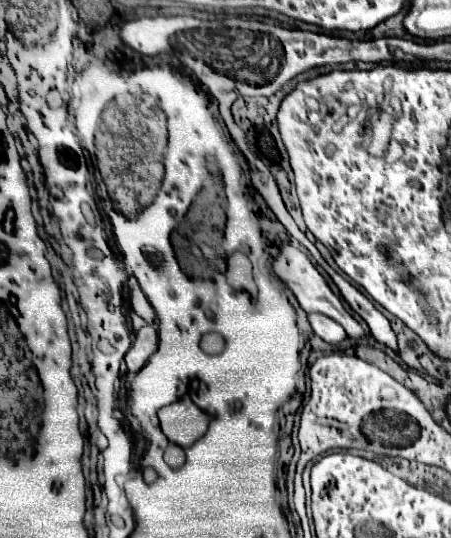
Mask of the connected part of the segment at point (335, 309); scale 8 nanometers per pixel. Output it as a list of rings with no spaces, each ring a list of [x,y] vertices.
[[[283,242],[283,244],[279,246],[279,254],[277,254],[275,260],[273,260],[273,272],[275,272],[275,276],[279,276],[279,278],[287,284],[287,288],[295,294],[299,306],[301,306],[305,312],[321,312],[321,314],[333,318],[335,322],[339,322],[339,324],[345,328],[345,332],[347,332],[349,338],[363,338],[363,336],[365,336],[365,330],[361,328],[361,324],[345,310],[345,306],[341,304],[341,300],[339,300],[339,298],[331,292],[331,288],[327,286],[325,278],[317,272],[317,268],[311,264],[311,260],[309,260],[301,250],[297,250],[297,248],[293,248],[291,244]]]

